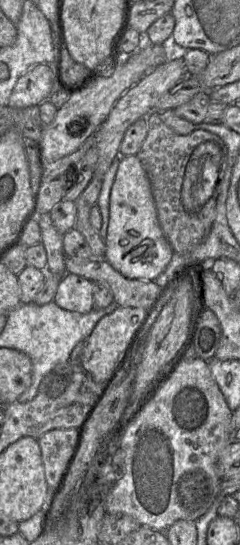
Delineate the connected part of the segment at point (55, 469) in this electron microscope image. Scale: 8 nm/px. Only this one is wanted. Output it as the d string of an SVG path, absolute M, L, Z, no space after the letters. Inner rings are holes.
M80 427L58 428L45 432L37 440L42 453L49 496L62 486L64 476L78 446Z

